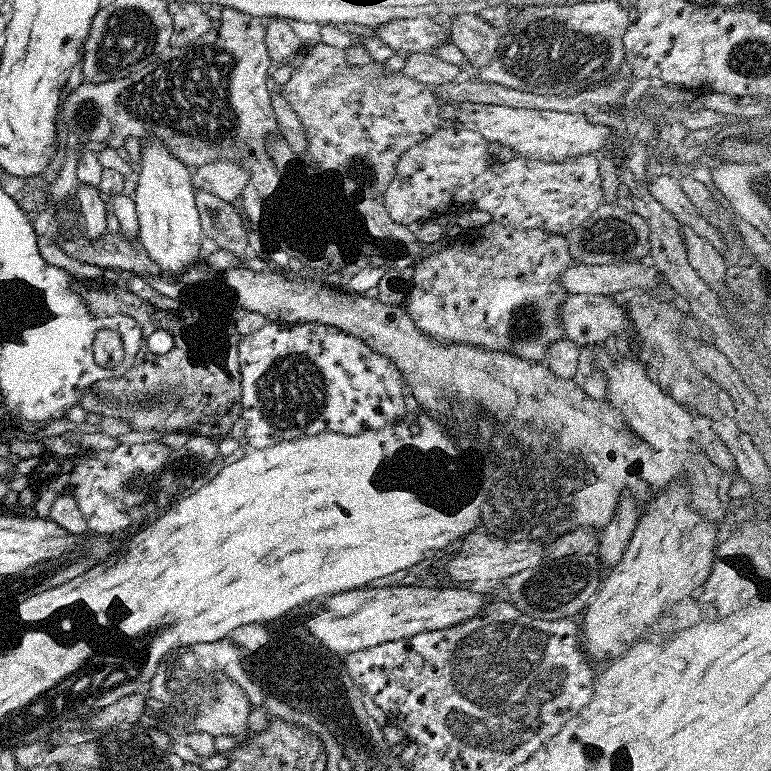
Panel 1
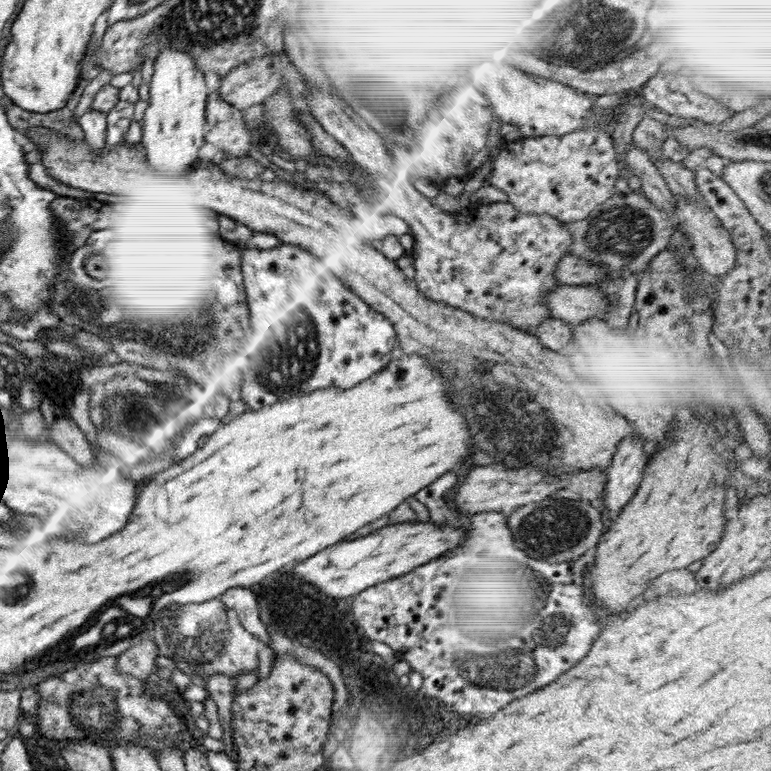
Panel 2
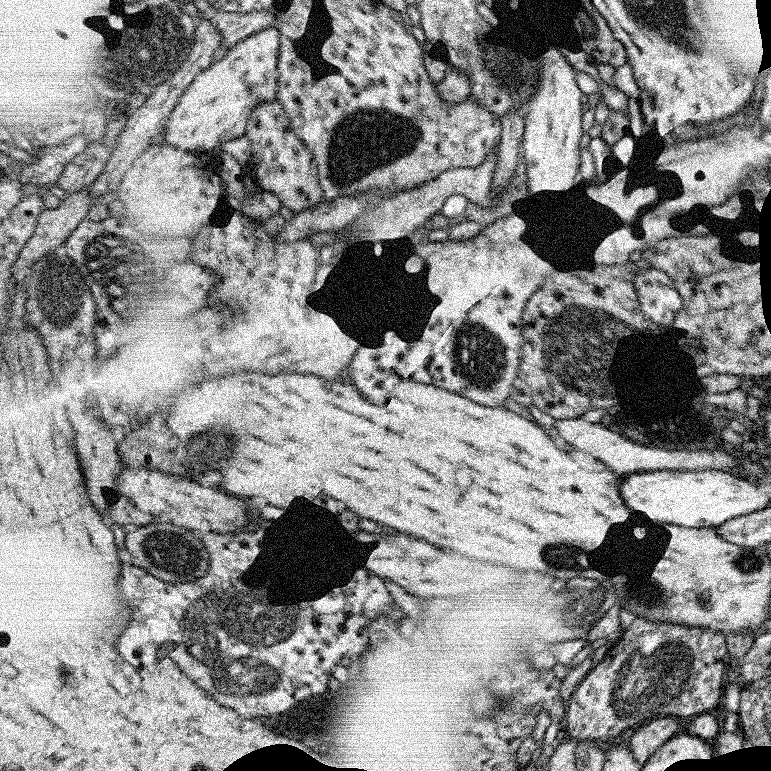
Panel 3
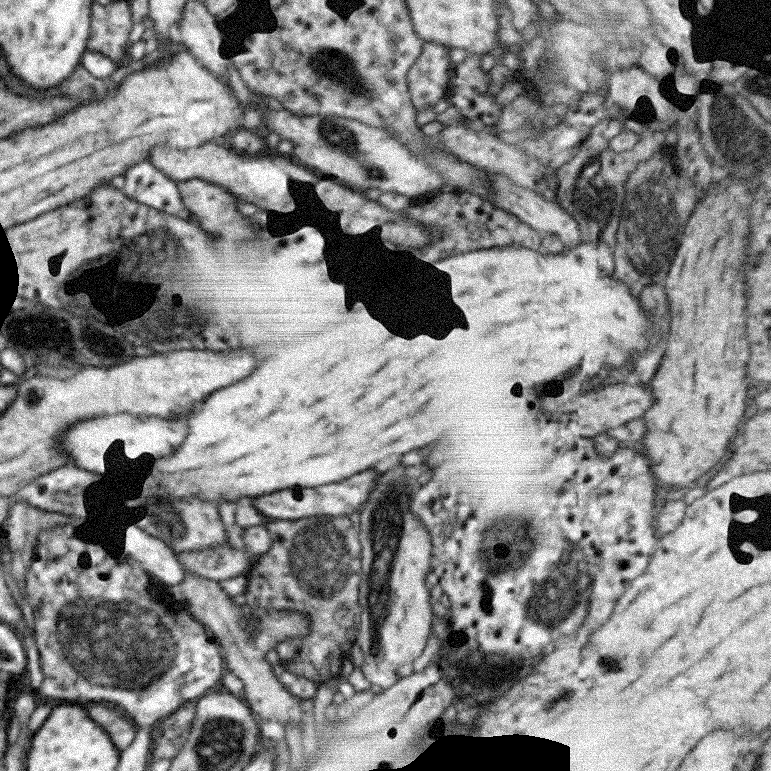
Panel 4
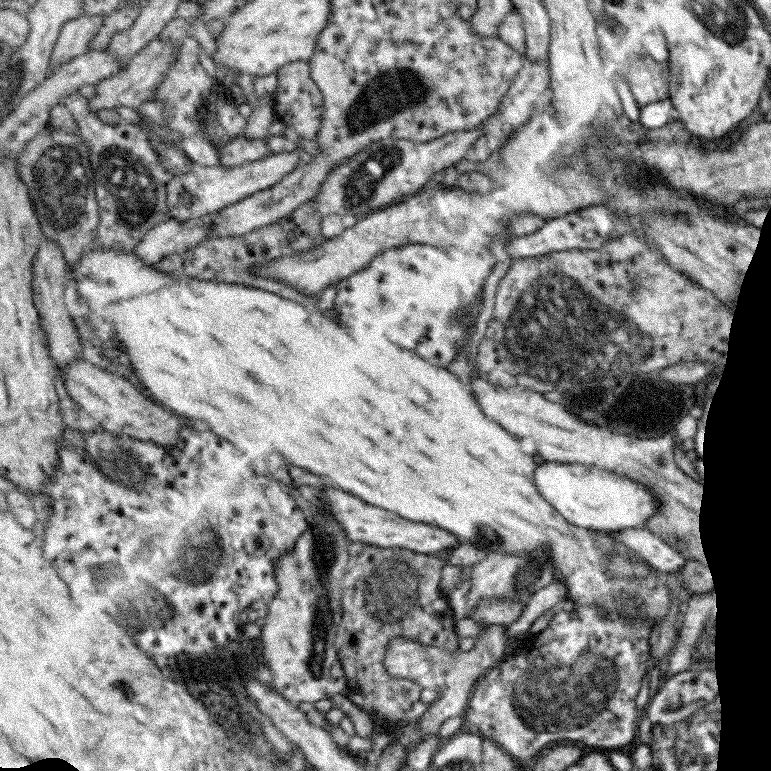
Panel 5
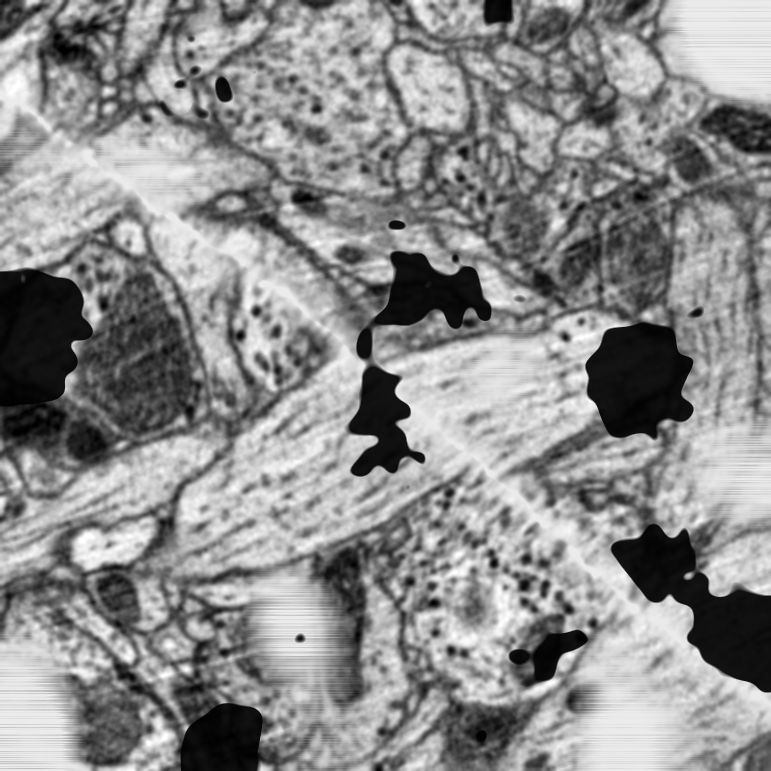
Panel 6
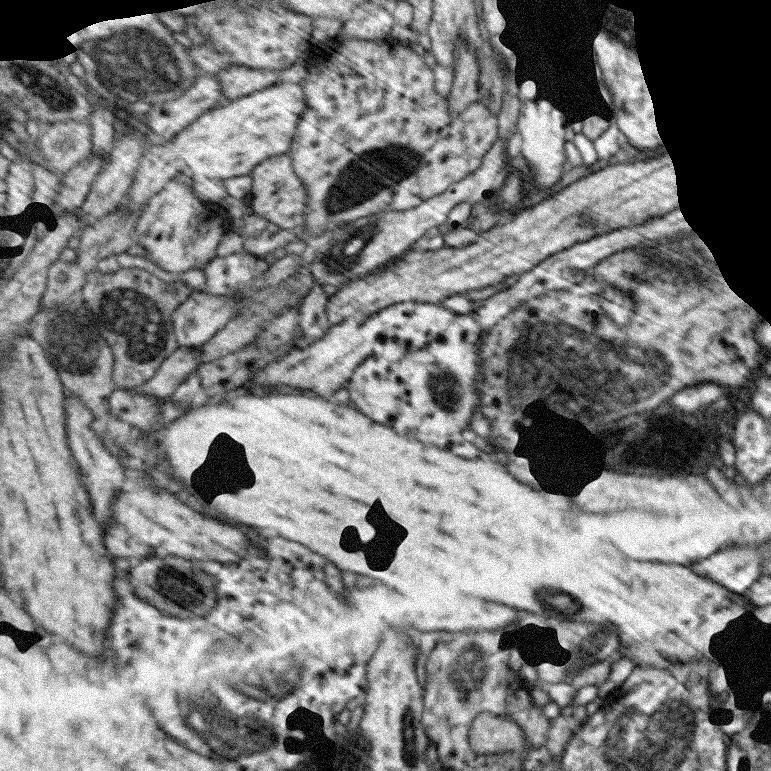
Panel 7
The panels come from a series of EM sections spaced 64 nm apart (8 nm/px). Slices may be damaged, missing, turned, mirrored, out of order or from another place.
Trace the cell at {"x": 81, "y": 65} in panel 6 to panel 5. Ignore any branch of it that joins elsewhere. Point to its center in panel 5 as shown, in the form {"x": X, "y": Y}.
{"x": 648, "y": 78}

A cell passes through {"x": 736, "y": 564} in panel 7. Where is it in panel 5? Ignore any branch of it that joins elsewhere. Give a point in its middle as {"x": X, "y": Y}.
{"x": 659, "y": 556}

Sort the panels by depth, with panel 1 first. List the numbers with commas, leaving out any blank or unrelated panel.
1, 2, 3, 7, 5, 4, 6

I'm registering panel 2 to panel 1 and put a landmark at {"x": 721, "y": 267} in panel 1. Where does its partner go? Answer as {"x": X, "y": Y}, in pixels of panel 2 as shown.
{"x": 731, "y": 268}

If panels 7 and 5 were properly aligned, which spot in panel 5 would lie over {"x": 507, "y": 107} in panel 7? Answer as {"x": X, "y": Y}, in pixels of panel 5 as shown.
{"x": 535, "y": 57}

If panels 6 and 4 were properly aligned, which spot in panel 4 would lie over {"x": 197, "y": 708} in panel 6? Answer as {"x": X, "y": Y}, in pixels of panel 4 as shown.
{"x": 245, "y": 623}

